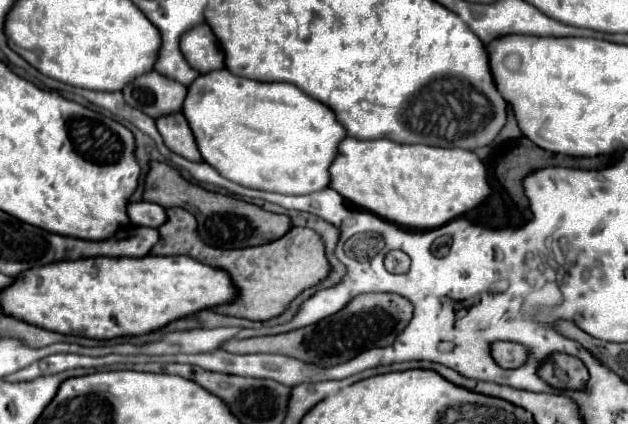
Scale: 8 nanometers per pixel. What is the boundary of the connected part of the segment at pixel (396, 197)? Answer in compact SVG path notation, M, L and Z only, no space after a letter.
M345 137L339 143L339 153L331 165L331 185L345 199L355 205L379 215L385 221L391 221L409 229L437 229L467 211L479 207L489 195L491 187L487 183L487 169L473 151L465 149L441 149L427 145L399 145L389 139L377 141L359 141Z

